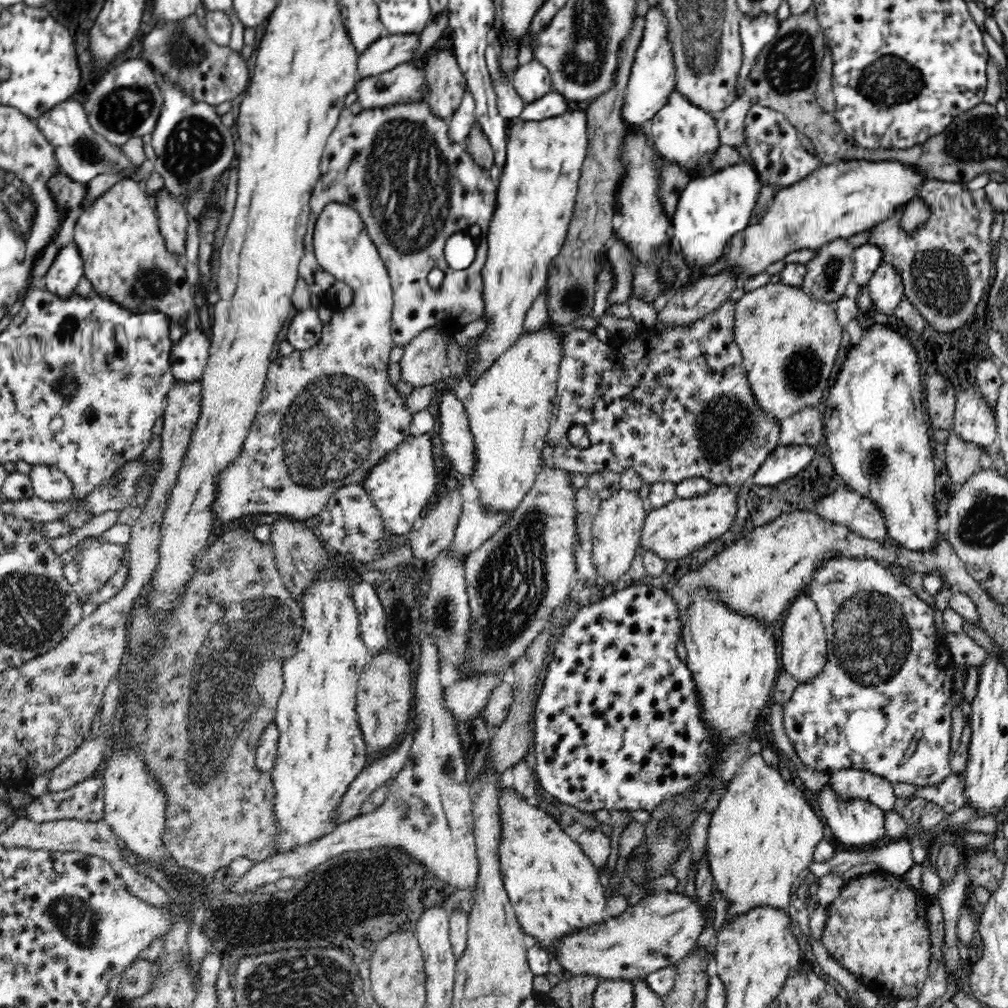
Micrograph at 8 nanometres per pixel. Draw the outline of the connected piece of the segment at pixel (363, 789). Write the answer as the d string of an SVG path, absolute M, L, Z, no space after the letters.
M415 730L405 735L398 744L398 748L389 754L379 758L366 767L354 779L348 792L342 798L342 804L338 808L338 821L346 822L359 813L362 803L380 786L384 786L388 780L393 781L398 776L399 770L410 760L410 750L414 744Z

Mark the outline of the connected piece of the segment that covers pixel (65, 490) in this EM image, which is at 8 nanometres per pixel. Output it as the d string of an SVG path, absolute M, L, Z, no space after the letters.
M32 466L29 474L35 496L48 502L67 501L72 498L74 485L58 467Z

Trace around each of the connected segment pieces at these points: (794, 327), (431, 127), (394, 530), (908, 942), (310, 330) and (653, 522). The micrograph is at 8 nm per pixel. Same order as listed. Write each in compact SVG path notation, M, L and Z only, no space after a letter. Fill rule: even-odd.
M766 283L736 301L734 337L742 349L750 389L758 406L778 423L822 398L841 334L834 304L812 297L800 286Z
M429 103L363 109L357 116L343 109L324 148L321 175L310 197L311 213L305 237L305 253L298 266L299 276L308 283L311 292L318 296L320 306L336 312L349 305L349 286L333 277L324 267L318 266L313 247L315 222L324 207L336 202L345 204L360 215L368 237L376 245L379 257L387 268L393 292L390 331L393 344L404 348L424 330L446 332L452 337L468 323L478 321L484 310L481 268L487 255L488 225L495 207L496 189L489 172L474 163L465 151L465 145L450 139L449 125L430 113ZM457 233L470 236L476 244L474 262L464 270L452 270L445 259L446 240ZM434 268L445 274L438 288L433 288L426 279Z
M430 435L418 438L408 436L394 450L374 465L362 481L362 488L373 502L381 518L381 528L392 536L405 535L418 523L428 504L435 501L436 478L434 478L434 461L432 461L432 445Z
M880 870L871 876L850 880L844 884L839 896L826 907L827 918L821 943L838 964L878 998L888 998L890 1001L918 998L928 980L932 960L928 908L934 899L935 895L923 890L918 892L910 887L901 876L893 876Z
M308 308L295 312L286 339L294 349L308 350L319 341L323 324L318 310Z
M724 483L712 484L706 493L667 502L645 516L640 536L640 549L650 549L664 560L676 560L721 537L730 528L738 512L738 492Z

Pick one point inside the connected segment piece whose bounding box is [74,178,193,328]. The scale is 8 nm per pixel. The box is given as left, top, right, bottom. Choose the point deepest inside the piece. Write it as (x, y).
(124, 255)

